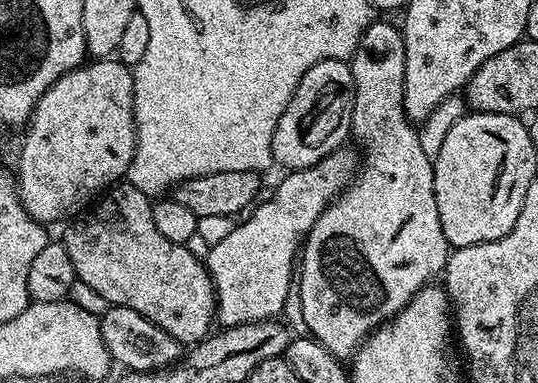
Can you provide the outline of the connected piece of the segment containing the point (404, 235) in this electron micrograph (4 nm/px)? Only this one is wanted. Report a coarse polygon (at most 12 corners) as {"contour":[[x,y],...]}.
{"contour":[[401,28],[350,60],[352,184],[298,259],[307,334],[341,361],[450,248],[404,114]]}

